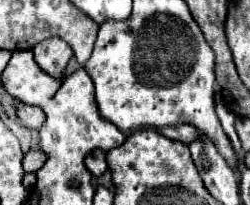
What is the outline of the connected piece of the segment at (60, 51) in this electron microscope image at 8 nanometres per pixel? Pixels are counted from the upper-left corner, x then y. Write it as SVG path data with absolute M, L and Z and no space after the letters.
M52 37L48 41L40 41L34 49L34 59L36 63L52 77L62 79L62 73L72 57L72 49L66 41L62 41L60 37Z

